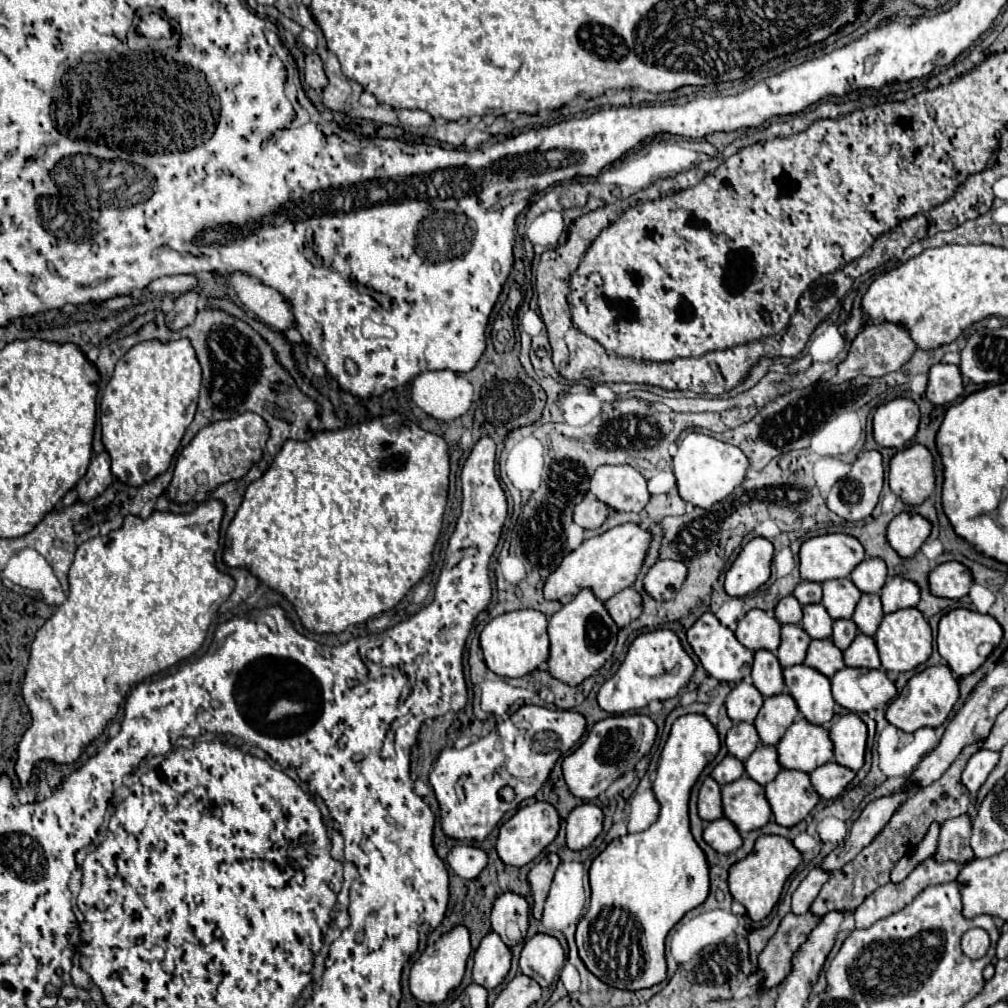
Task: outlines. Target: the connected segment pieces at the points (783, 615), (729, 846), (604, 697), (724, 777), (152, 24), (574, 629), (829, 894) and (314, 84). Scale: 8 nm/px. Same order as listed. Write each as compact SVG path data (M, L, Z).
M793 594L781 598L779 604L775 606L775 618L781 624L799 624L803 618L803 610L801 610L799 600Z
M725 816L709 822L709 826L703 832L703 838L707 844L711 844L717 852L723 852L723 854L733 852L743 844L743 838L737 826L733 826L733 822L729 822L729 818Z
M661 628L641 634L629 646L629 652L617 674L601 686L597 694L599 706L609 714L625 714L631 710L645 708L651 700L673 698L691 680L695 668L695 662L685 652L679 636L673 630Z
M731 754L725 756L725 758L717 764L717 768L711 772L711 776L713 776L721 786L725 786L725 784L729 784L729 782L741 778L743 774L745 774L743 762L741 762L739 758L731 756Z
M151 13L146 18L141 18L137 25L137 32L147 38L165 38L171 36L169 24L158 14Z
M581 590L573 600L563 604L563 608L549 618L549 674L567 686L579 686L609 660L617 642L617 632L619 628L609 618L603 602L595 600L591 590Z
M981 742L967 746L959 758L951 764L951 768L931 786L921 788L917 792L913 792L905 804L901 804L895 814L891 816L891 820L883 826L883 830L873 838L873 842L869 846L865 846L851 862L847 862L841 870L833 870L829 880L823 884L819 896L815 898L815 902L811 904L809 912L813 916L823 916L829 910L855 910L869 894L873 894L879 886L889 882L889 872L891 868L907 854L911 854L915 850L915 846L925 838L929 826L933 822L937 822L939 826L949 820L949 818L957 818L969 812L969 792L965 790L965 786L961 786L961 770L965 766L965 762L971 758L973 752L977 752L981 746Z
M311 52L305 56L305 82L313 90L321 90L327 84L327 76L323 70L323 62L317 52Z

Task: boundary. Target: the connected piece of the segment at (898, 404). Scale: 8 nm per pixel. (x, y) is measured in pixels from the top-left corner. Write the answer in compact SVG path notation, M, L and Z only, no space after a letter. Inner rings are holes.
M895 398L875 410L873 436L879 446L903 448L919 426L919 406L911 398Z

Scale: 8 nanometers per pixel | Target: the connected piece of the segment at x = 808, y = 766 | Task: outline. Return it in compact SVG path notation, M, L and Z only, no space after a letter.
M797 718L777 744L779 764L787 770L813 772L817 766L833 760L833 740L829 730Z

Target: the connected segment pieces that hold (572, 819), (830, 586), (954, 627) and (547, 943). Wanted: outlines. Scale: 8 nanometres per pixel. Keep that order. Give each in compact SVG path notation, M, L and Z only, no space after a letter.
M585 802L579 804L567 818L567 846L571 850L587 848L601 832L603 812L599 806Z
M837 578L833 582L823 584L823 602L821 604L827 608L827 612L833 620L851 618L859 598L861 598L861 592L851 582L851 578Z
M955 608L955 610L947 612L939 622L937 650L955 674L967 676L967 674L975 672L987 658L987 654L979 654L979 646L991 644L995 648L1001 642L1001 638L1003 638L1003 628L993 616L981 614L975 610L967 610L967 608Z
M535 934L523 944L519 970L537 980L543 988L549 988L563 968L563 962L565 954L559 940L549 934Z

